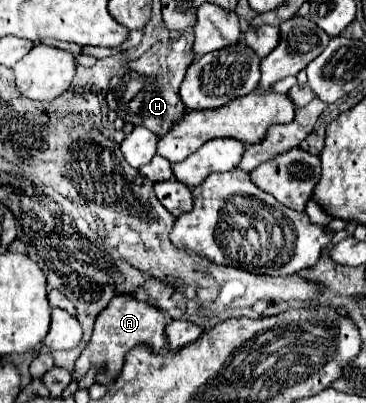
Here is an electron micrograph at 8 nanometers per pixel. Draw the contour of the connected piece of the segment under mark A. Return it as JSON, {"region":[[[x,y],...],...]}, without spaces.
{"region":[[[117,295],[111,299],[111,303],[99,313],[99,319],[95,321],[93,337],[89,345],[83,349],[75,363],[75,377],[81,379],[89,369],[101,369],[101,373],[95,375],[95,383],[107,385],[117,379],[123,367],[123,357],[127,351],[131,351],[135,345],[147,345],[153,353],[161,353],[167,347],[165,339],[165,327],[171,323],[169,315],[163,315],[161,311],[155,311],[155,307],[147,307],[147,303],[139,303],[137,299],[131,299],[131,295]]]}

